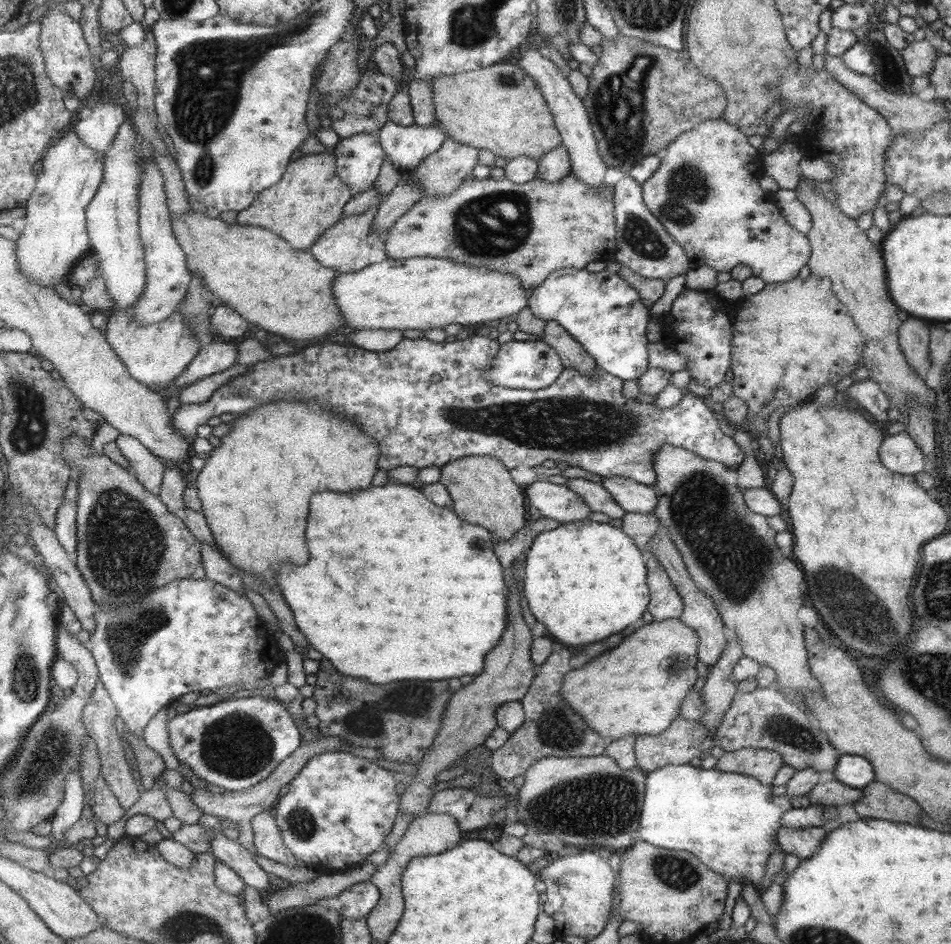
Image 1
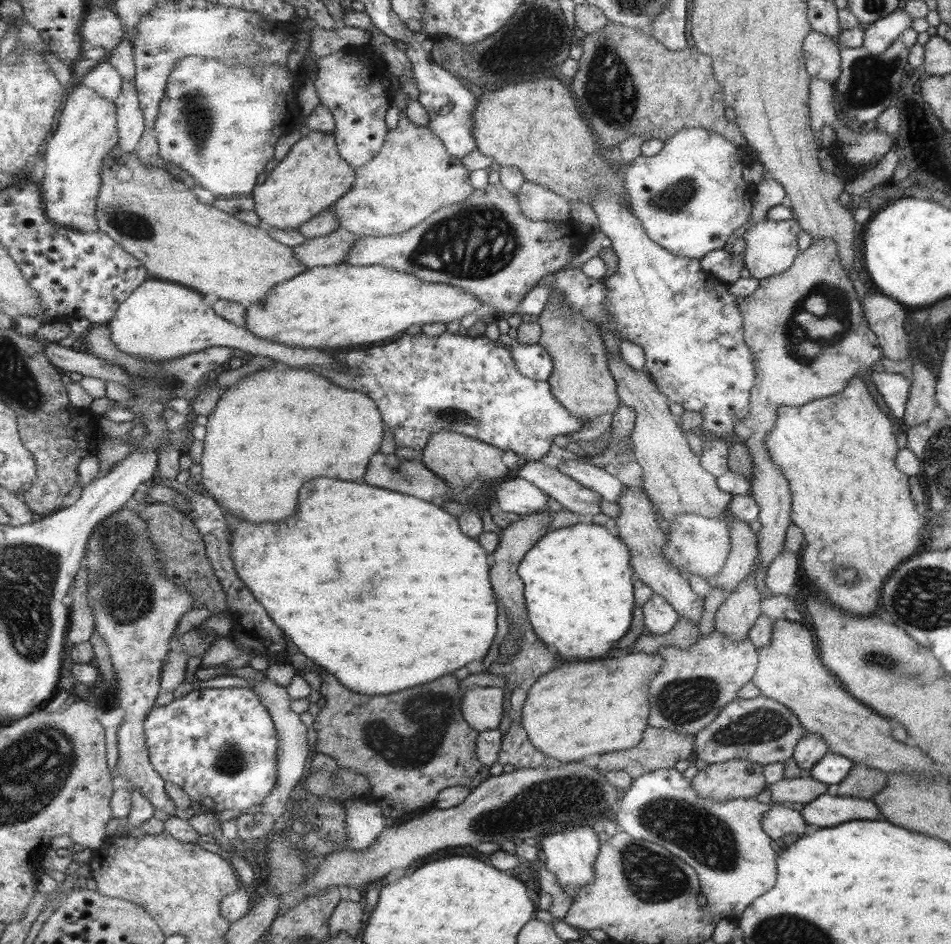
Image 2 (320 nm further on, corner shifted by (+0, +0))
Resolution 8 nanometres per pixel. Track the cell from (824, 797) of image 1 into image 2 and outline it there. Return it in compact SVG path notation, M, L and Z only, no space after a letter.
M804 773L792 779L783 778L767 787L771 802L786 805L795 803L799 804L800 808L825 793L827 785L813 780Z

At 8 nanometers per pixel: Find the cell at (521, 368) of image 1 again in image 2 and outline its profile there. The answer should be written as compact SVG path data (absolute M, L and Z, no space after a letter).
M512 341L510 345L517 370L522 375L538 381L546 381L552 374L552 357L538 344Z

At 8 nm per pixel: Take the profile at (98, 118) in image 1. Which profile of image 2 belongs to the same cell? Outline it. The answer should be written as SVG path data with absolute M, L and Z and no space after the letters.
M104 59L95 68L92 68L89 74L86 74L83 84L96 90L106 99L116 102L122 91L124 81L117 67Z

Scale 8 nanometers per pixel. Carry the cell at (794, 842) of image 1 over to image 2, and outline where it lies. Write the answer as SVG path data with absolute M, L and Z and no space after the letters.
M786 804L772 806L772 809L761 820L761 825L770 839L781 838L793 833L801 836L805 832L806 824L799 809L793 809Z

